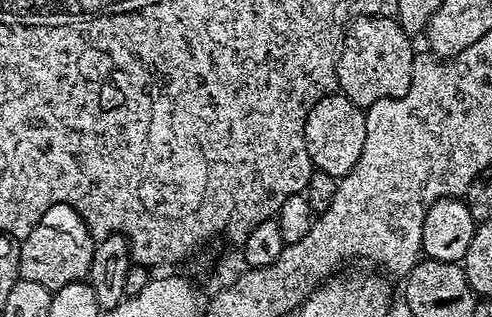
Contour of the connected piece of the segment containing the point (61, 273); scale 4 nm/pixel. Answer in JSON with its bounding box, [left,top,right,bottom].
[18,204,95,292]

